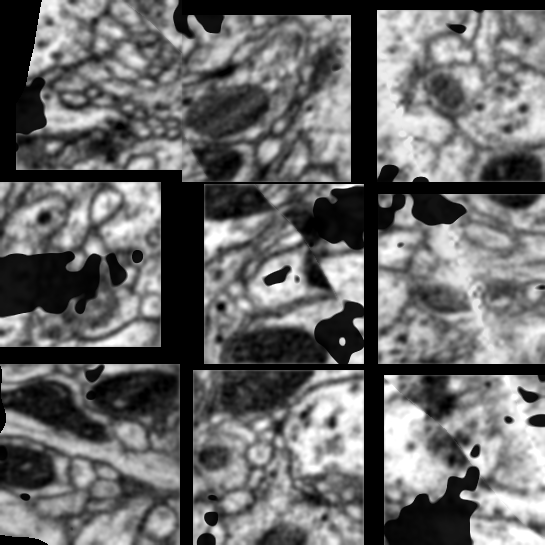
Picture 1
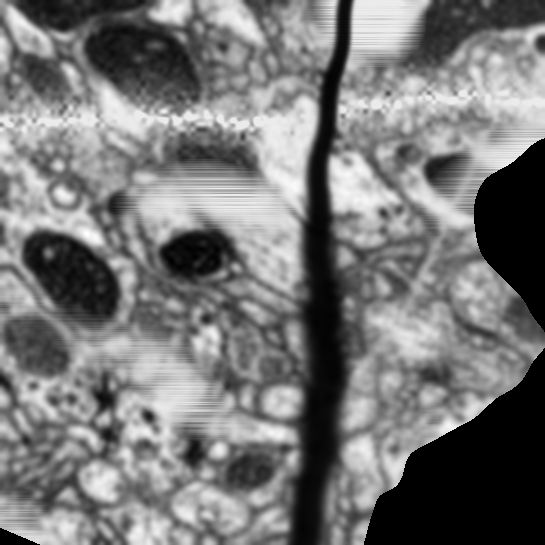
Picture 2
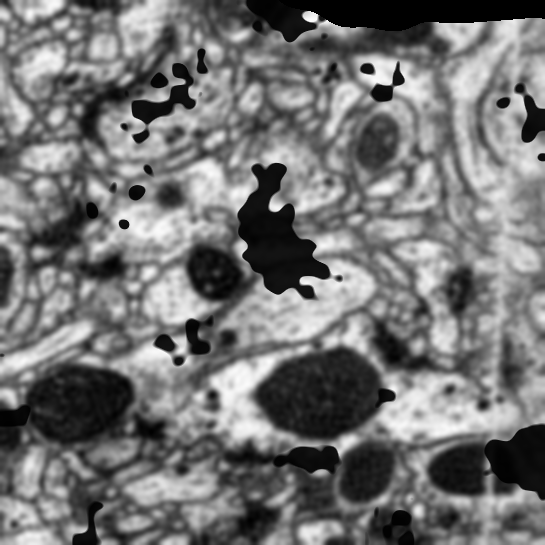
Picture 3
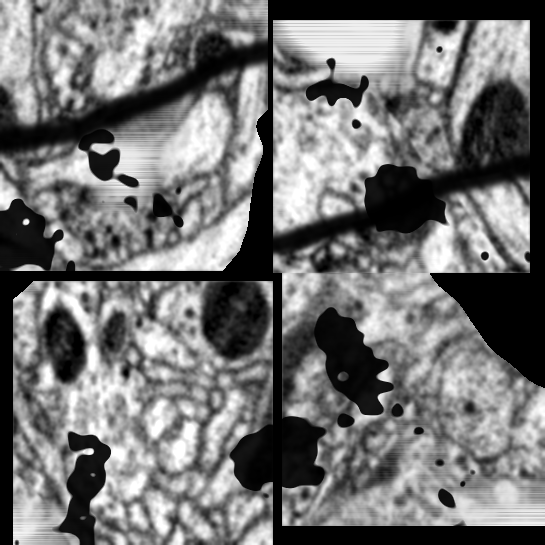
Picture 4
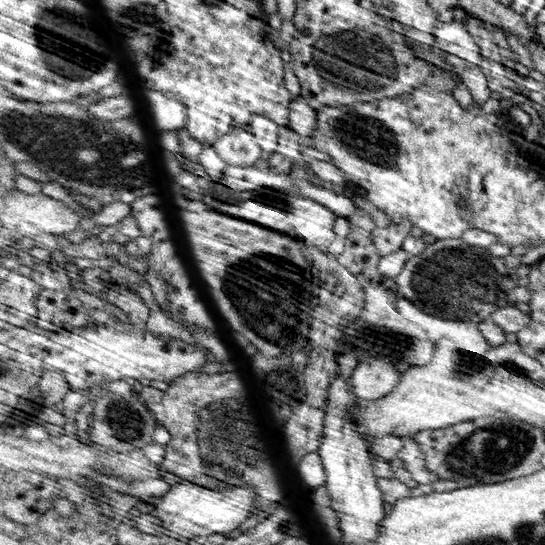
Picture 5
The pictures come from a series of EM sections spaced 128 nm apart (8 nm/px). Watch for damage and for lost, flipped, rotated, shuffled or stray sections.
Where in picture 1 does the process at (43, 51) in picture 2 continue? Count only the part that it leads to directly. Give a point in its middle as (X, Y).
(7, 373)

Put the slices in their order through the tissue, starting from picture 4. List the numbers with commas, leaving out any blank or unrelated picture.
4, 5, 1, 2, 3

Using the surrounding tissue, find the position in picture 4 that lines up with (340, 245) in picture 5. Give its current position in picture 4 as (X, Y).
(429, 110)

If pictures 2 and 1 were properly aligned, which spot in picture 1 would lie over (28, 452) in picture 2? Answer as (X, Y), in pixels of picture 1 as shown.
(286, 20)

